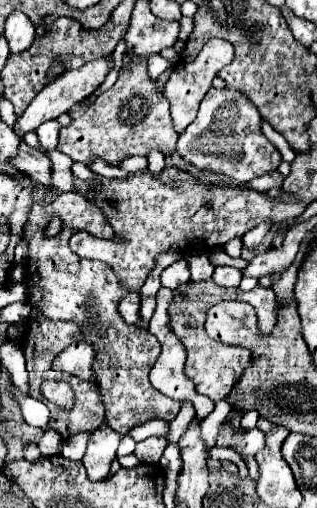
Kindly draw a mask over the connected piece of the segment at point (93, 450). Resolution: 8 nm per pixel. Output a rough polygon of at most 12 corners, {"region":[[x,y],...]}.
{"region":[[107,422],[91,434],[83,466],[89,480],[109,474],[121,436]]}

